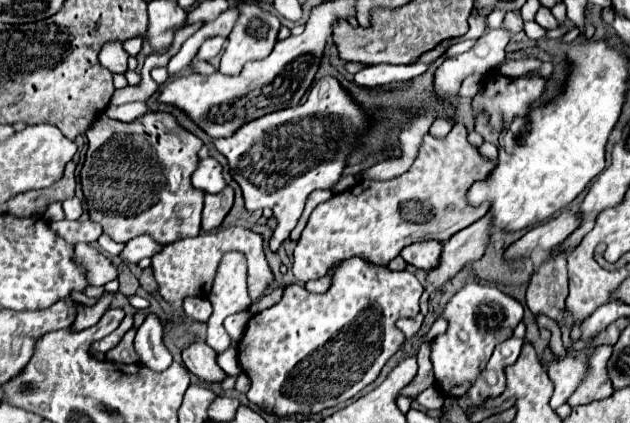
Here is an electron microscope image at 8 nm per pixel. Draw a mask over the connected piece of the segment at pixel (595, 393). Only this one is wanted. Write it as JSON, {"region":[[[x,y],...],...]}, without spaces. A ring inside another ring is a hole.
{"region":[[[597,346],[595,358],[591,358],[591,378],[575,390],[575,394],[567,400],[571,406],[581,406],[581,404],[591,404],[595,400],[609,398],[613,394],[613,384],[607,376],[607,362],[611,358],[613,346]]]}

